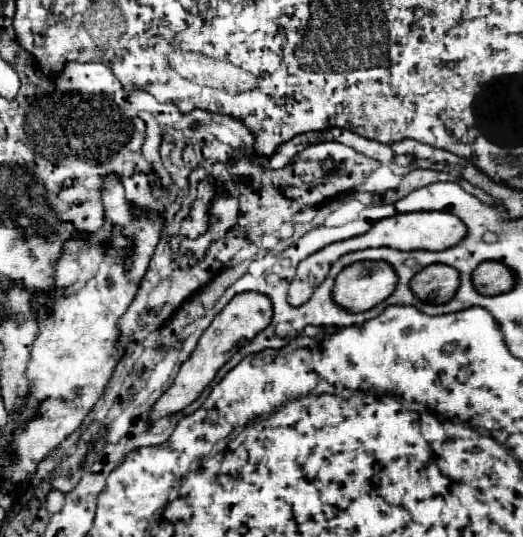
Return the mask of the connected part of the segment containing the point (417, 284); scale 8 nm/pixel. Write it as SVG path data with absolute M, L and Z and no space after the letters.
M429 265L411 279L409 287L423 303L447 303L459 287L459 273L449 265Z

